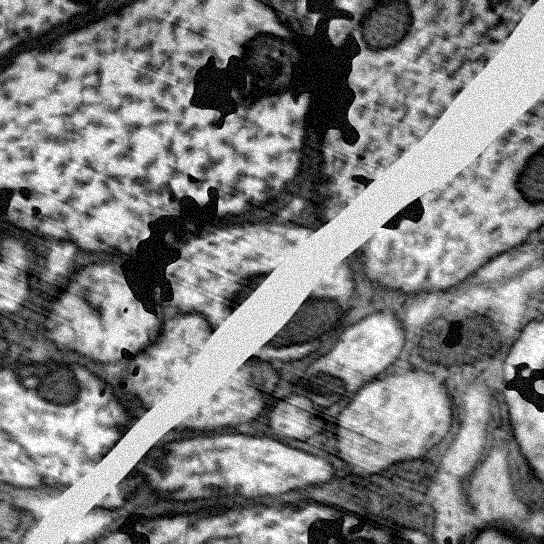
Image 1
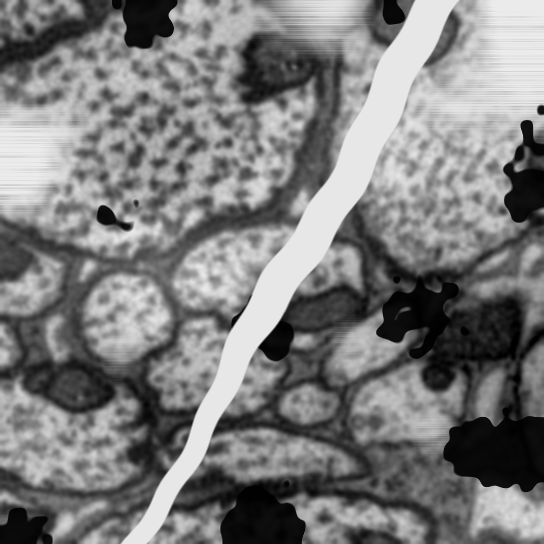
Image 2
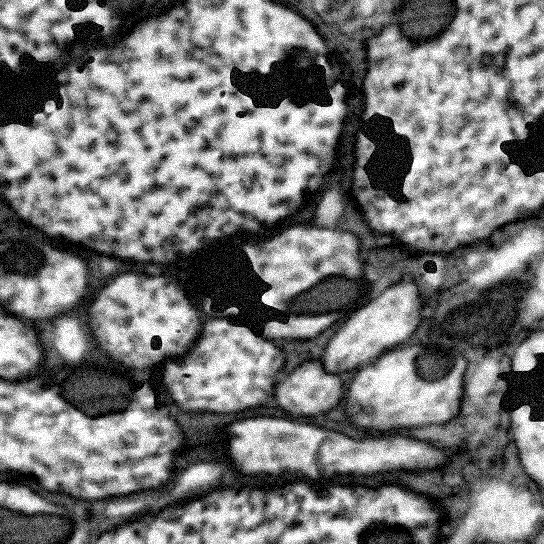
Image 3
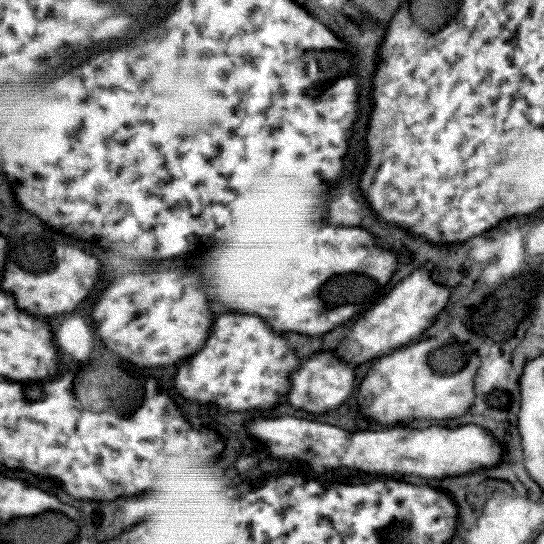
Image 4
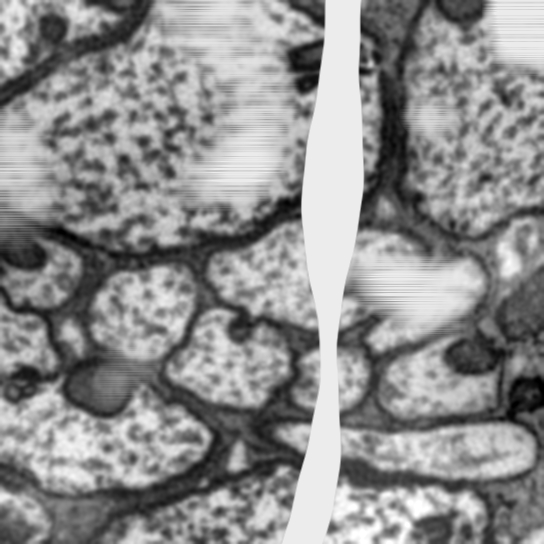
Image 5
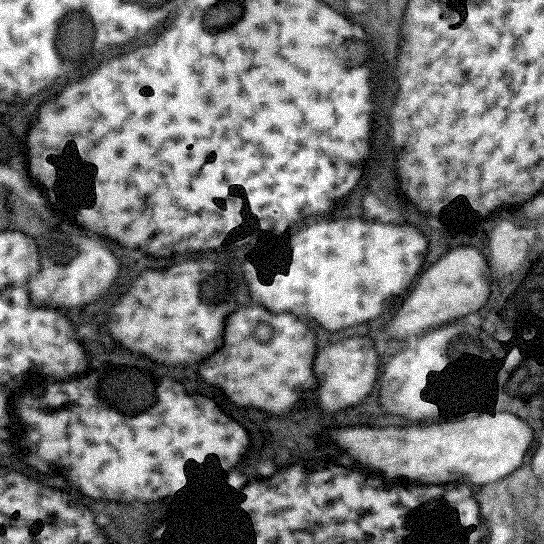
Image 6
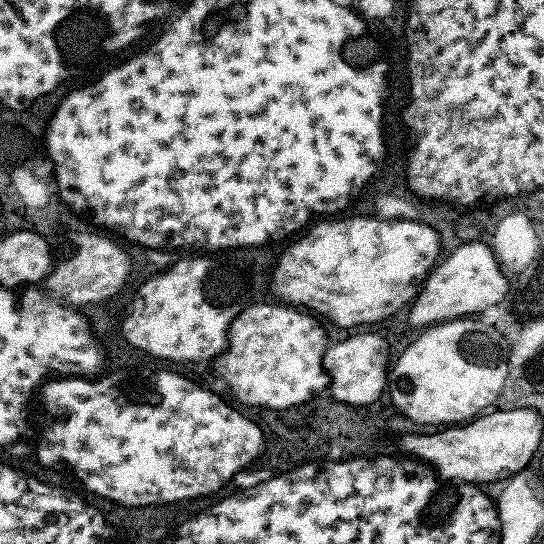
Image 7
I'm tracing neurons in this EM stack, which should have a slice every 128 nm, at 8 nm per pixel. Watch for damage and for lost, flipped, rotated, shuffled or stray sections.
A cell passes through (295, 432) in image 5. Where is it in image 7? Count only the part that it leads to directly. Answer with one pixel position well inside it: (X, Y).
(502, 444)

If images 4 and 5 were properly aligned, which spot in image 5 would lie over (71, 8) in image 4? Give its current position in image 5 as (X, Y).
(50, 5)

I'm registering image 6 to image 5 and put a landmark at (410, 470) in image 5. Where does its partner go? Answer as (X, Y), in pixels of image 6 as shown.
(391, 468)

